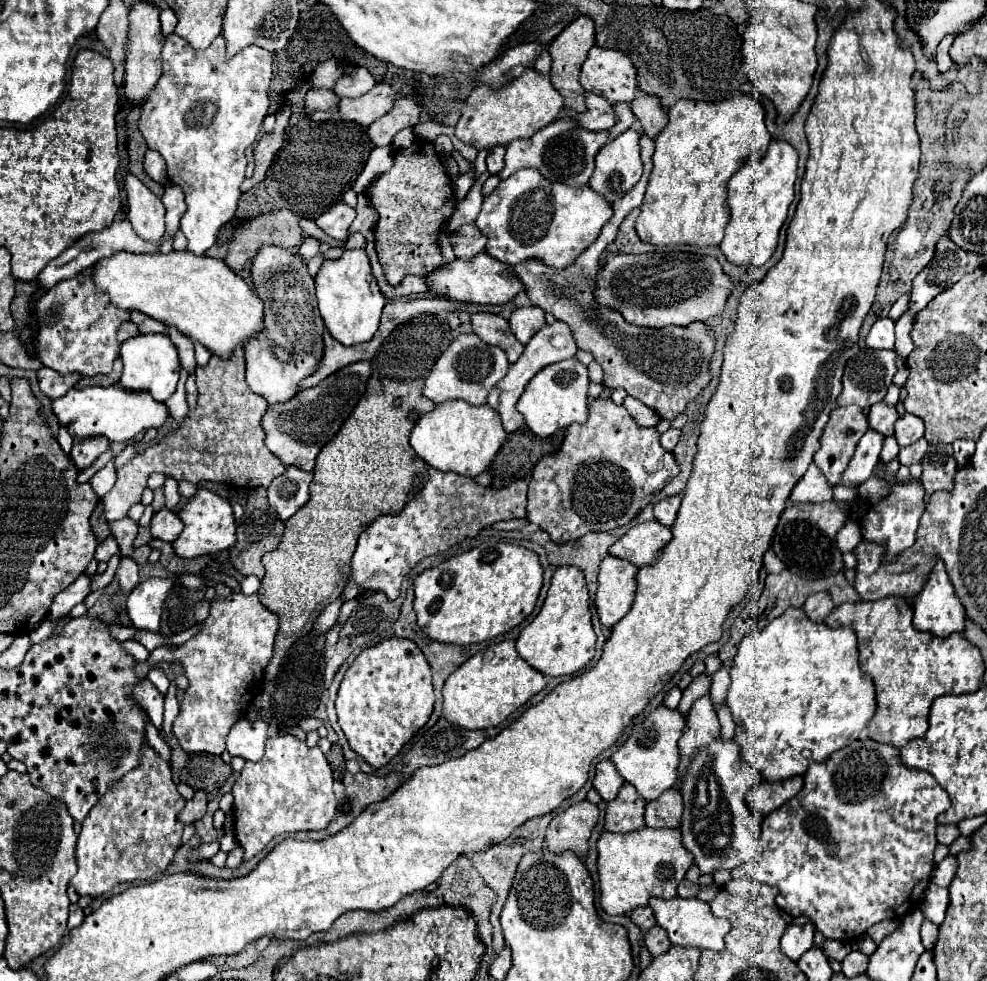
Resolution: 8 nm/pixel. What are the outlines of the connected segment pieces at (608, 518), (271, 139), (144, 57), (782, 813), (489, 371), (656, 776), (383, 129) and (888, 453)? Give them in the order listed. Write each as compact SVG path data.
M594 399L588 419L566 429L558 453L540 459L528 485L528 521L540 525L556 543L568 543L590 531L612 531L632 521L678 473L670 451L660 445L656 427L640 427L624 405Z
M286 103L280 107L280 111L276 113L276 127L274 127L270 135L264 134L258 141L254 149L255 169L251 178L246 178L240 189L242 193L249 191L254 185L262 182L266 173L274 161L276 153L282 147L285 140L286 125L288 119L292 115L292 105Z
M140 1L130 11L130 41L128 41L128 57L126 57L126 83L124 83L124 95L134 105L140 107L152 87L160 79L160 53L164 45L164 35L160 31L160 9L156 9L148 1Z
M858 739L858 741L850 743L848 747L830 755L826 761L812 763L808 767L808 771L804 773L802 791L794 799L784 803L784 807L772 811L770 815L766 815L762 819L762 837L760 837L760 843L758 843L756 859L752 859L752 877L756 881L762 881L762 883L778 889L776 905L782 911L786 911L788 915L810 917L816 923L816 927L824 933L824 937L828 937L828 939L854 941L856 937L864 935L872 925L880 923L880 921L886 921L886 919L892 919L892 921L902 919L904 915L908 915L908 911L912 911L912 907L920 905L920 895L924 895L924 887L930 885L932 871L934 871L932 853L934 853L934 847L938 843L936 841L936 817L942 811L946 811L948 807L950 807L948 793L942 787L938 787L936 779L932 779L932 775L928 775L926 771L904 767L900 763L896 747L876 743L872 739Z
M476 333L458 335L450 347L436 359L430 375L426 377L422 395L434 403L444 403L452 399L464 399L470 405L484 405L490 389L508 373L508 359L500 347L484 343Z
M660 705L646 717L642 723L634 725L632 735L624 745L618 747L618 751L612 753L612 763L616 765L618 773L638 789L638 793L646 801L654 801L660 797L662 791L672 789L676 785L676 767L680 763L680 751L678 751L678 739L682 737L686 721L680 715L678 709L668 709Z
M400 97L392 111L386 113L384 117L376 119L370 127L368 127L368 135L372 139L374 145L392 145L392 139L398 131L402 131L404 127L412 127L418 123L420 119L420 105L412 99L404 99Z
M886 437L886 439L884 439L882 453L880 453L880 461L882 461L882 463L894 461L896 455L898 455L898 451L900 451L900 445L896 443L896 439L894 439L894 437Z

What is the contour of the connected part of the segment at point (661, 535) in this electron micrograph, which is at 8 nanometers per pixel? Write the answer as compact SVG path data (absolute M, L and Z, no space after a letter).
M648 521L632 527L622 539L618 539L610 547L610 555L626 559L640 569L652 565L660 557L660 551L666 547L670 539L672 533L668 527L662 527L656 521Z

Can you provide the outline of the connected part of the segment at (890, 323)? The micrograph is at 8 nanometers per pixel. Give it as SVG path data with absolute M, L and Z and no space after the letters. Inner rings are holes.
M878 319L866 337L866 345L874 349L894 347L894 319Z

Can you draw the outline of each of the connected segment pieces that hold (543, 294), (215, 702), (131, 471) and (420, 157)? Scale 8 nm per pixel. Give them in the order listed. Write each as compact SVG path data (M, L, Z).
M646 135L640 137L642 147L642 163L644 173L642 179L618 201L612 203L614 217L602 227L602 233L598 239L576 259L574 265L566 269L552 269L544 265L542 261L526 261L512 271L524 281L526 293L532 301L532 305L544 309L546 313L552 313L556 319L570 325L572 335L576 339L576 345L584 351L590 351L594 359L604 369L602 383L610 389L626 389L628 395L640 399L650 409L654 409L662 419L676 419L680 413L684 413L686 405L708 385L710 381L710 361L714 357L714 345L716 337L712 329L706 323L690 323L688 327L638 327L630 325L620 317L620 313L602 307L594 301L594 277L600 269L598 257L606 249L608 243L614 241L618 225L624 221L624 217L642 205L646 183L652 171L652 153L654 153L654 141Z
M230 593L224 599L212 599L210 601L210 615L206 621L202 621L200 633L196 633L190 641L176 649L158 647L148 658L146 663L137 663L136 674L145 678L152 669L152 665L158 662L180 663L184 669L184 675L188 677L188 689L184 691L184 697L180 701L180 713L174 719L172 733L178 739L178 745L186 753L212 753L222 755L226 749L226 735L234 723L244 719L246 709L250 701L254 699L256 691L262 687L262 673L264 667L270 661L272 645L278 631L278 617L272 611L268 611L260 601L258 595L244 595L244 593Z
M236 347L230 359L220 359L216 355L210 357L206 367L196 367L196 385L198 385L198 403L196 409L190 409L184 421L178 425L178 429L170 431L164 435L156 445L146 447L142 453L132 457L124 467L118 469L118 481L102 497L104 503L104 515L108 521L116 521L126 517L128 509L134 503L140 503L142 491L147 488L148 477L152 473L164 473L166 477L174 477L176 481L216 481L216 483L226 483L232 487L268 487L270 481L286 469L280 459L268 451L264 445L264 431L260 427L260 419L266 411L266 399L262 395L256 395L244 377L244 359L242 351Z
M414 141L410 147L398 149L394 153L394 167L370 185L368 199L378 211L374 245L390 285L396 287L406 275L426 275L442 263L442 253L432 243L434 235L450 219L456 197L444 163L430 141Z

